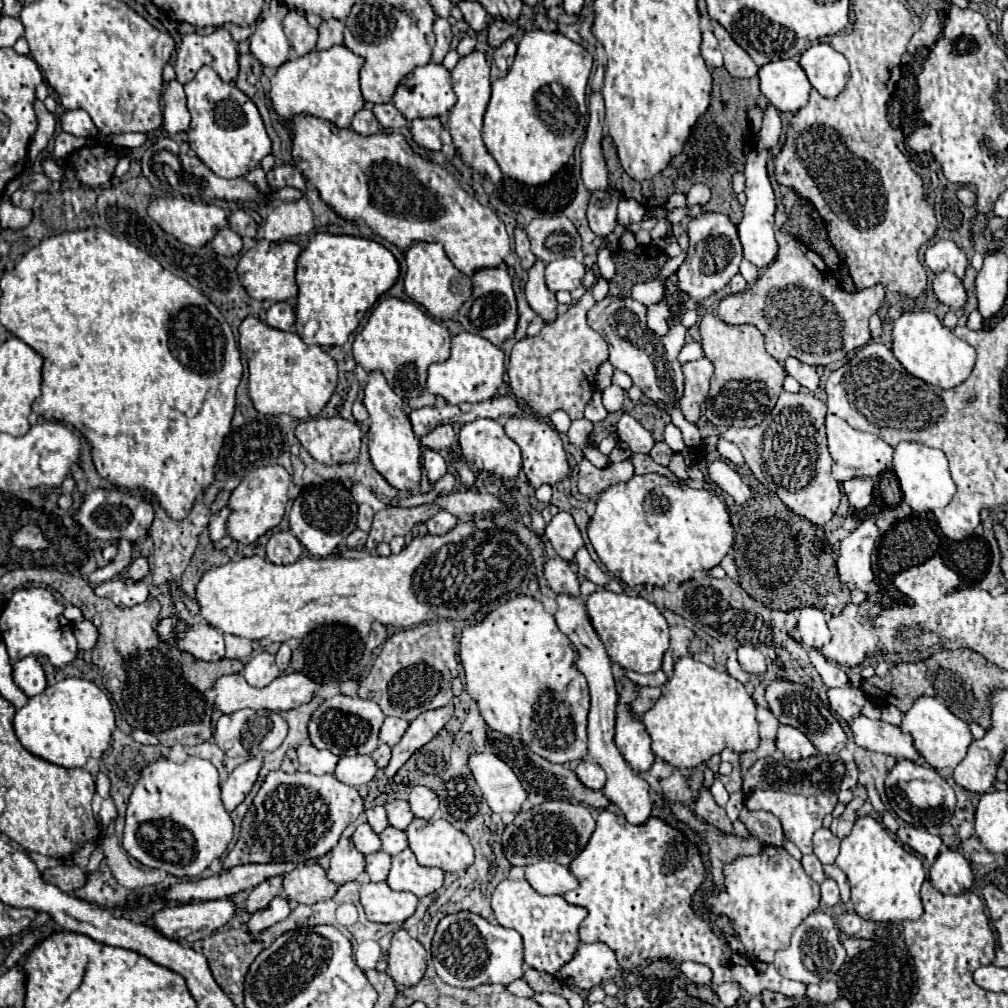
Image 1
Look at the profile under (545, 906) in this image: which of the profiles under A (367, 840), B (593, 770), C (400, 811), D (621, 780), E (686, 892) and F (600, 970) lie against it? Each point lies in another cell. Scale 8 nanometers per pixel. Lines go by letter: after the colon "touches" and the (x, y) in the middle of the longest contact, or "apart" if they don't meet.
A: apart
B: apart
C: apart
D: apart
E: touches (583, 918)
F: touches (568, 959)

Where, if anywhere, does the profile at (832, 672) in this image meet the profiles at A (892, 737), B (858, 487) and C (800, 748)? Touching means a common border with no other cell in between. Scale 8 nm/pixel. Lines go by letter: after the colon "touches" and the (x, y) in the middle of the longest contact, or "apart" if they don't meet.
A: apart
B: apart
C: apart

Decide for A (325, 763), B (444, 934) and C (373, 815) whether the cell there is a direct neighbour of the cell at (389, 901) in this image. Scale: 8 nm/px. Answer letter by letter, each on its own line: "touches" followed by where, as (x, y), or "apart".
A: apart
B: apart
C: apart

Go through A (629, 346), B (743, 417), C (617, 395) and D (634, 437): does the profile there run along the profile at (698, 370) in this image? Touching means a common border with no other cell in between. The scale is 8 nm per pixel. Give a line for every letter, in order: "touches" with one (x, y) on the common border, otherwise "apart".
A: touches (683, 384)
B: touches (710, 377)
C: apart
D: apart

